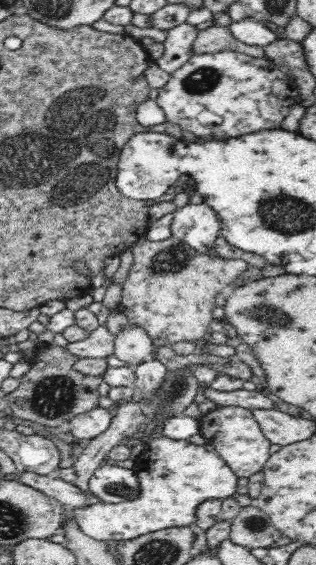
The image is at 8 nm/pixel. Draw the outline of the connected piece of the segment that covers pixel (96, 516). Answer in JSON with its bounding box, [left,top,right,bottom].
[74,436,238,542]

